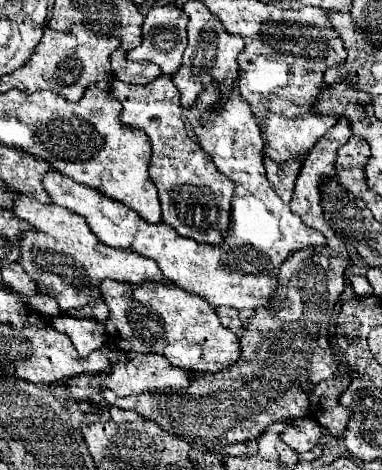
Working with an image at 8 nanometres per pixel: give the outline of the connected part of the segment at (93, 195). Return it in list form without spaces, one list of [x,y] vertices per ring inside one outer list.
[[[209,84],[199,94],[199,100],[195,108],[187,114],[187,120],[193,126],[193,132],[199,136],[201,148],[213,158],[217,170],[235,184],[235,194],[231,200],[231,226],[227,230],[227,236],[223,238],[223,244],[199,244],[195,240],[179,236],[165,222],[151,224],[119,200],[113,200],[91,186],[73,182],[69,176],[57,170],[49,170],[43,174],[43,186],[53,204],[69,208],[75,214],[83,216],[91,232],[103,244],[133,250],[139,256],[155,260],[159,270],[171,284],[207,300],[215,308],[231,306],[237,310],[255,310],[259,306],[265,306],[269,296],[277,288],[277,270],[281,262],[293,250],[305,246],[323,246],[325,236],[315,228],[305,226],[301,218],[295,216],[291,208],[283,204],[269,186],[261,158],[261,130],[251,116],[251,108],[247,108],[247,102],[239,96],[239,92],[235,92],[235,88],[215,120],[207,124],[199,122],[201,112],[213,108],[219,100],[219,90],[215,88],[215,84]]]

